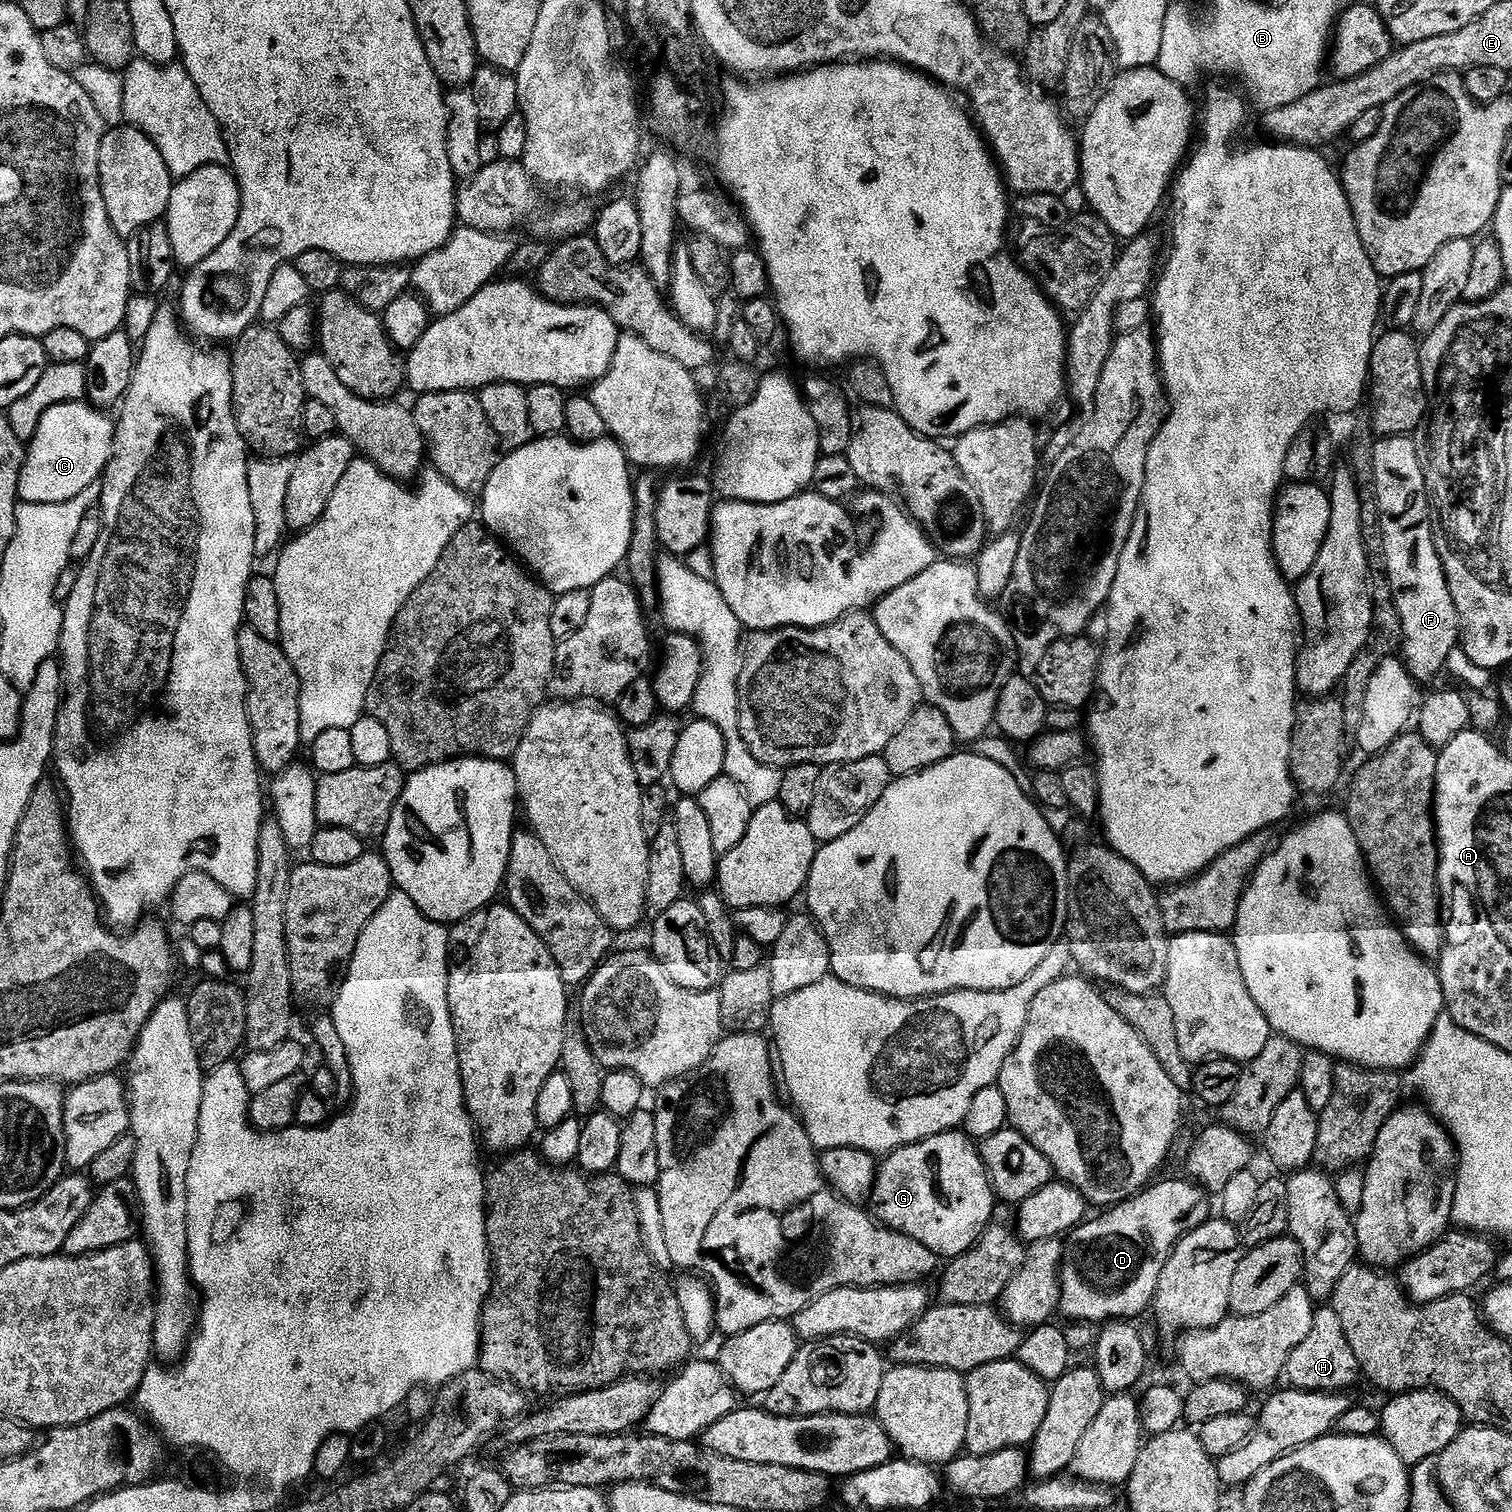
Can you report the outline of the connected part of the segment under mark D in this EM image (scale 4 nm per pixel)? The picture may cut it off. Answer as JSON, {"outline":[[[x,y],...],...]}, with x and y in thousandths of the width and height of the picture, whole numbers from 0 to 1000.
{"outline":[[[788,780],[783,780],[770,780],[763,782],[757,786],[753,791],[749,791],[748,794],[744,794],[743,796],[739,796],[735,800],[730,800],[726,807],[722,806],[718,806],[717,809],[713,812],[710,812],[705,820],[704,826],[704,834],[701,836],[701,864],[700,867],[704,868],[709,873],[715,873],[717,876],[725,876],[724,877],[729,877],[733,874],[749,874],[754,870],[757,867],[763,864],[765,854],[766,853],[766,845],[769,845],[769,840],[771,837],[771,835],[774,832],[776,825],[779,821],[784,817],[785,815],[788,815],[792,811],[795,811],[800,806],[799,802],[800,789],[794,786],[793,783]]]}

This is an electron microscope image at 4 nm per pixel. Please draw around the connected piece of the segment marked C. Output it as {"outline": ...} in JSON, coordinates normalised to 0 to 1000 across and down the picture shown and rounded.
{"outline":[[[58,266],[49,267],[39,267],[30,274],[28,274],[28,279],[18,294],[17,301],[13,308],[13,327],[13,330],[17,333],[38,333],[46,332],[46,329],[52,329],[57,321],[64,319],[69,314],[71,304],[74,302],[74,293],[77,289],[77,281],[75,276],[67,271],[62,270]]]}

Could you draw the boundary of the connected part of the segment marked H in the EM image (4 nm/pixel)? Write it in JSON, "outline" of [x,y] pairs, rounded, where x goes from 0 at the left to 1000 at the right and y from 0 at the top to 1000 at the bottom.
{"outline":[[[880,864],[870,865],[869,877],[866,877],[866,882],[861,890],[858,890],[853,896],[849,904],[851,913],[855,919],[861,921],[877,921],[886,922],[889,918],[894,918],[901,908],[898,903],[898,898],[896,898],[896,893],[893,893],[893,888],[890,888],[890,882],[888,880],[888,874],[885,869]]]}

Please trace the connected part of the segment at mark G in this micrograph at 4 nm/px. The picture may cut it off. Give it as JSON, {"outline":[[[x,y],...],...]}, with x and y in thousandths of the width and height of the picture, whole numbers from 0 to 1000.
{"outline":[[[630,747],[585,764],[581,770],[579,784],[577,785],[575,792],[575,802],[584,812],[596,815],[597,817],[604,817],[620,832],[630,832],[644,825],[652,812],[657,808],[656,800],[659,796],[646,755],[636,747]]]}

